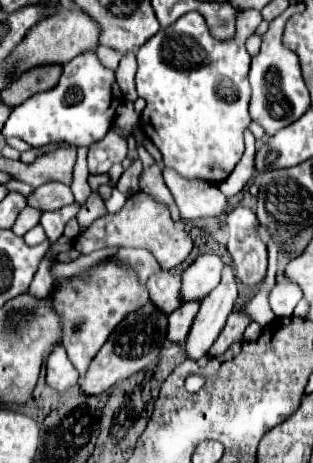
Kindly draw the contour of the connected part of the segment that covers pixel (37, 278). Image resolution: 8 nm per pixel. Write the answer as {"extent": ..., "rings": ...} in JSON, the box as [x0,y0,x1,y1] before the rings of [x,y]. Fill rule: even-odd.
{"extent":[28,257,56,299],"rings":[[[48,257],[42,259],[40,269],[38,269],[38,273],[34,275],[34,281],[32,281],[30,289],[28,289],[28,293],[30,293],[32,297],[44,299],[44,297],[50,295],[52,283],[54,283],[54,279],[52,279],[52,275],[50,275],[50,267],[52,267],[54,263],[56,263],[56,259],[48,259]]]}

